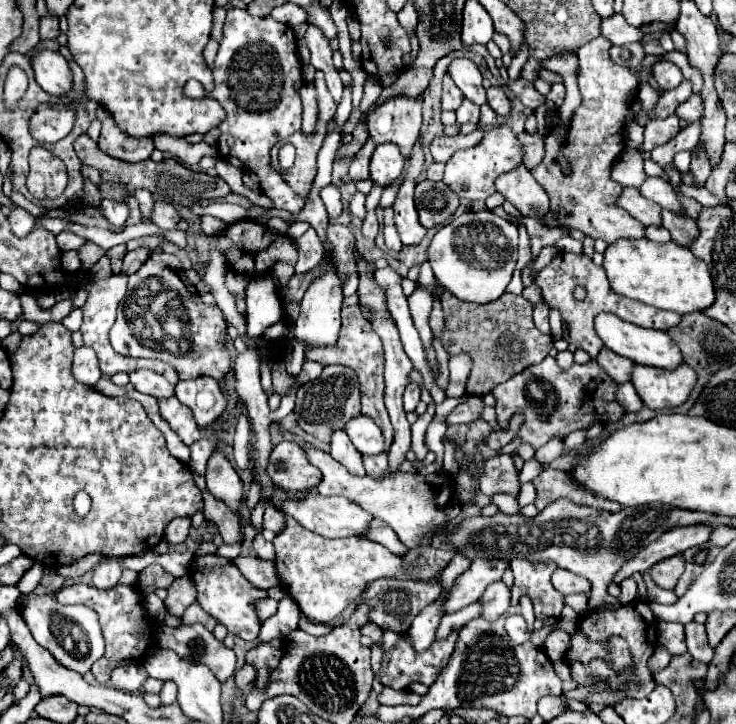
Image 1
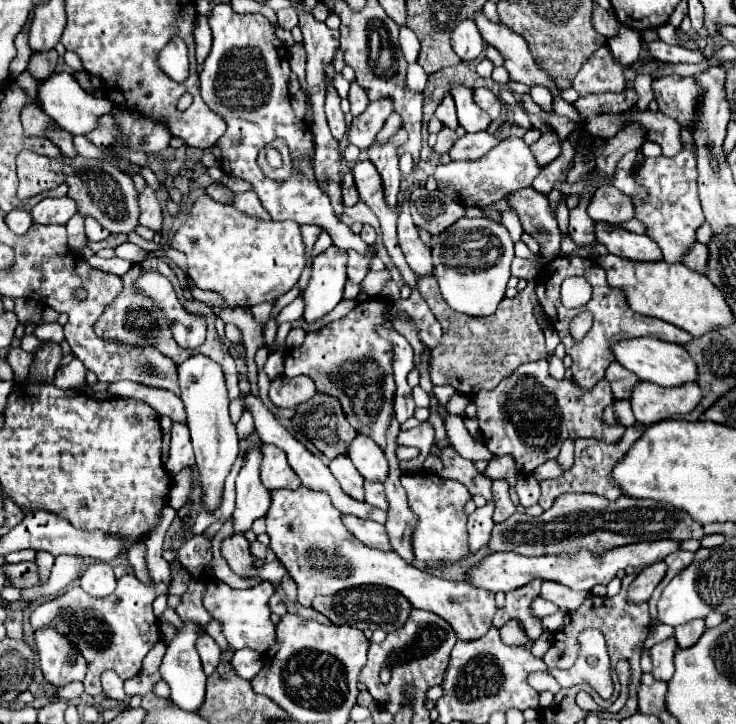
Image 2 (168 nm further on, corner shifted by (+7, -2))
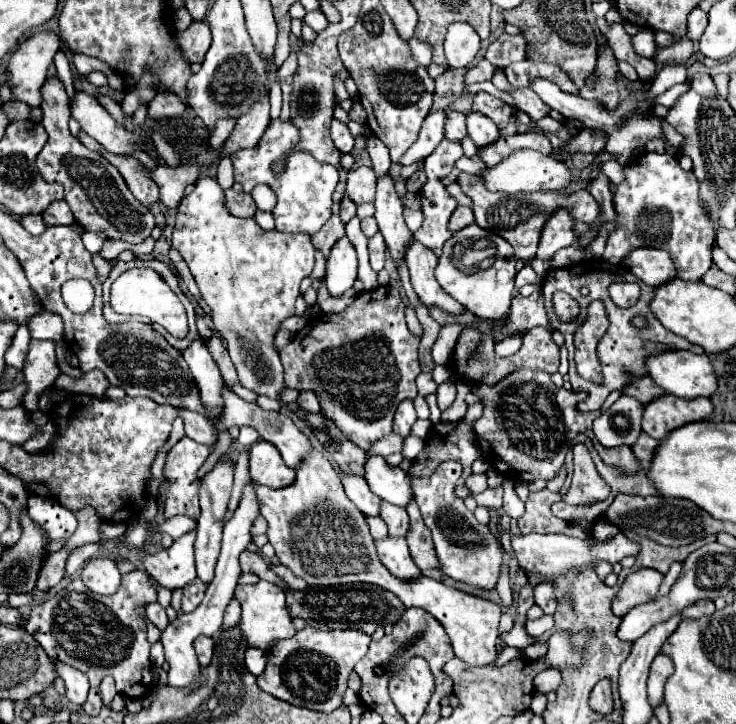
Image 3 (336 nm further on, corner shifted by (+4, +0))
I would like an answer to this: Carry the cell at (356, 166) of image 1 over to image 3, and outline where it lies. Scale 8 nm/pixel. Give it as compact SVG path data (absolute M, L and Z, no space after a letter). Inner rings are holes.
M344 196L342 202L340 202L340 218L342 218L342 222L346 224L352 216L356 216L356 206L348 200L348 196Z

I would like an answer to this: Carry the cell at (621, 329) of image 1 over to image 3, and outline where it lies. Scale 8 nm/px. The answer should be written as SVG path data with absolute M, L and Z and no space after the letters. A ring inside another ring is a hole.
M664 350L650 354L644 366L648 376L656 380L656 384L660 384L660 388L664 388L668 394L676 394L680 398L698 398L712 396L716 390L716 376L706 354L694 354L686 350Z

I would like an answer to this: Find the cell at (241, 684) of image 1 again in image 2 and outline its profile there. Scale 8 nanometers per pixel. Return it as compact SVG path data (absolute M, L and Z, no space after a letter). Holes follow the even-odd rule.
M249 648L237 650L233 656L233 668L241 678L251 680L263 668L261 654L257 654L255 650L249 650Z

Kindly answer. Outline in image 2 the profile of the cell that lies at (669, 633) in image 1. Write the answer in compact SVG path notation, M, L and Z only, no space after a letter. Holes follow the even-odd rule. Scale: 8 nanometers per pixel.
M669 638L669 642L661 642L657 646L653 646L649 650L649 656L651 656L651 664L653 664L653 678L655 680L663 680L667 682L675 668L673 668L673 650L677 650L677 644L673 642L673 638Z

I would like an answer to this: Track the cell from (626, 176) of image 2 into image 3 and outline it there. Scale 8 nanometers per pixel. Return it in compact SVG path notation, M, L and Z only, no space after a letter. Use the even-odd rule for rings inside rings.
M616 160L604 162L602 172L612 180L612 184L620 184L620 180L624 180L624 168Z

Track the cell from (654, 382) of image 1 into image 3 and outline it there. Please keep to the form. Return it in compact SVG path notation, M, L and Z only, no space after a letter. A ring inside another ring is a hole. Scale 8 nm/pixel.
M660 396L660 400L654 400L652 404L644 406L642 416L642 430L650 434L656 440L666 438L668 432L674 428L680 428L688 422L704 420L712 412L710 398L698 398L698 400L680 400L680 396Z

